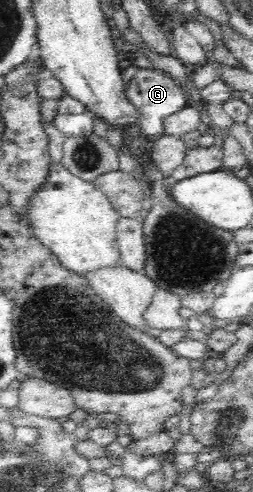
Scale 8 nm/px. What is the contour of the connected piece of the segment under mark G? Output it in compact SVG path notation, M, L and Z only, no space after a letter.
M152 66L138 69L134 81L126 90L126 95L129 104L139 112L137 122L140 131L149 138L161 136L164 133L163 118L184 109L188 105L189 99L185 89L173 77Z

